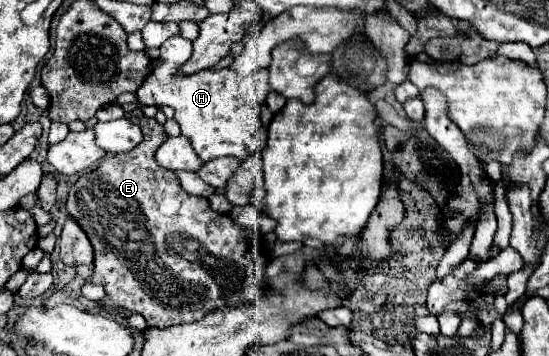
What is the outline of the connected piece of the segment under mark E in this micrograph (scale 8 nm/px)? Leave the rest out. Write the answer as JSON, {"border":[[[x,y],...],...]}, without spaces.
{"border":[[[140,117],[140,129],[144,133],[144,141],[136,149],[104,157],[96,171],[82,175],[70,187],[70,195],[66,199],[68,215],[82,225],[94,247],[96,267],[92,283],[104,285],[106,289],[106,297],[96,303],[104,311],[122,309],[138,313],[150,327],[166,329],[178,323],[198,321],[218,307],[252,301],[256,295],[250,289],[250,281],[260,285],[262,269],[256,265],[256,253],[246,241],[244,227],[228,215],[214,211],[206,197],[186,193],[178,177],[156,163],[154,153],[166,141],[166,133],[154,117]]]}

